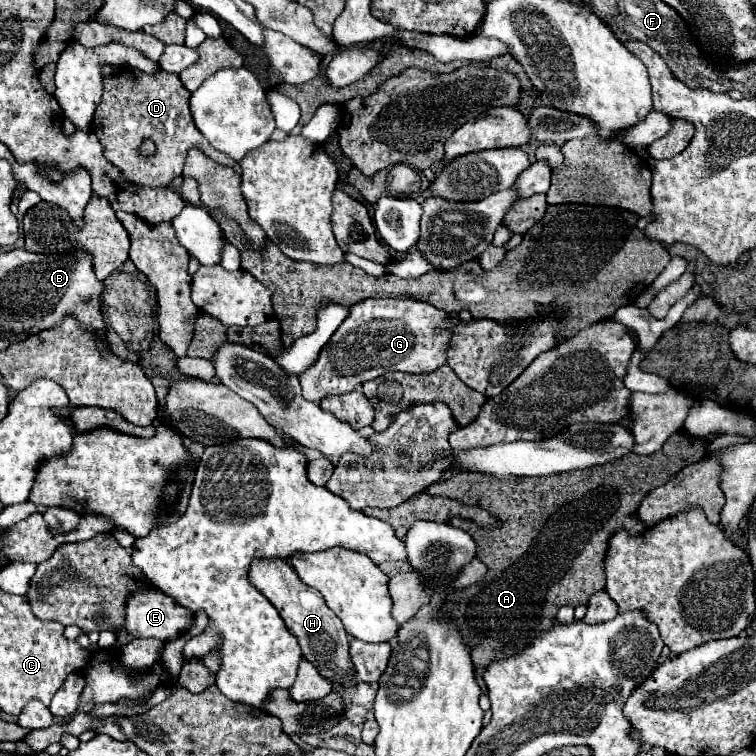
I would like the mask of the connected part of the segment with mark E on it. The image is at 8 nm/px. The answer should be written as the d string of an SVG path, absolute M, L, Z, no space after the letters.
M149 588L129 594L125 602L125 620L121 632L125 632L129 638L157 638L161 642L173 642L189 634L193 624L195 624L193 612L179 606L171 596L159 592L157 588Z

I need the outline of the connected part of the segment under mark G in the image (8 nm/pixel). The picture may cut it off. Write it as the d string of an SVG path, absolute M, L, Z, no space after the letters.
M369 298L357 304L351 304L347 320L337 328L331 340L323 346L317 362L299 376L305 400L321 402L327 396L351 392L359 388L363 382L383 376L385 372L391 372L391 370L409 372L409 374L437 370L439 366L445 364L445 350L449 346L449 324L445 322L445 318L449 316L443 310L437 310L433 304L413 300L413 298Z

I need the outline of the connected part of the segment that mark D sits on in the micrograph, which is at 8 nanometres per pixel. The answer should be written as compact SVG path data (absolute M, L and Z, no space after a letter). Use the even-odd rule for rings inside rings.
M121 66L103 82L105 82L103 100L95 110L91 130L97 134L103 146L103 156L109 162L113 162L121 170L125 180L129 180L131 184L147 186L147 188L169 186L169 182L175 176L181 176L185 156L191 148L201 150L217 164L231 166L231 168L237 164L233 158L215 150L205 140L205 136L197 130L189 110L191 92L181 84L177 74L169 74L161 70L151 76L137 68ZM147 138L155 142L157 152L151 158L141 158L139 146Z

